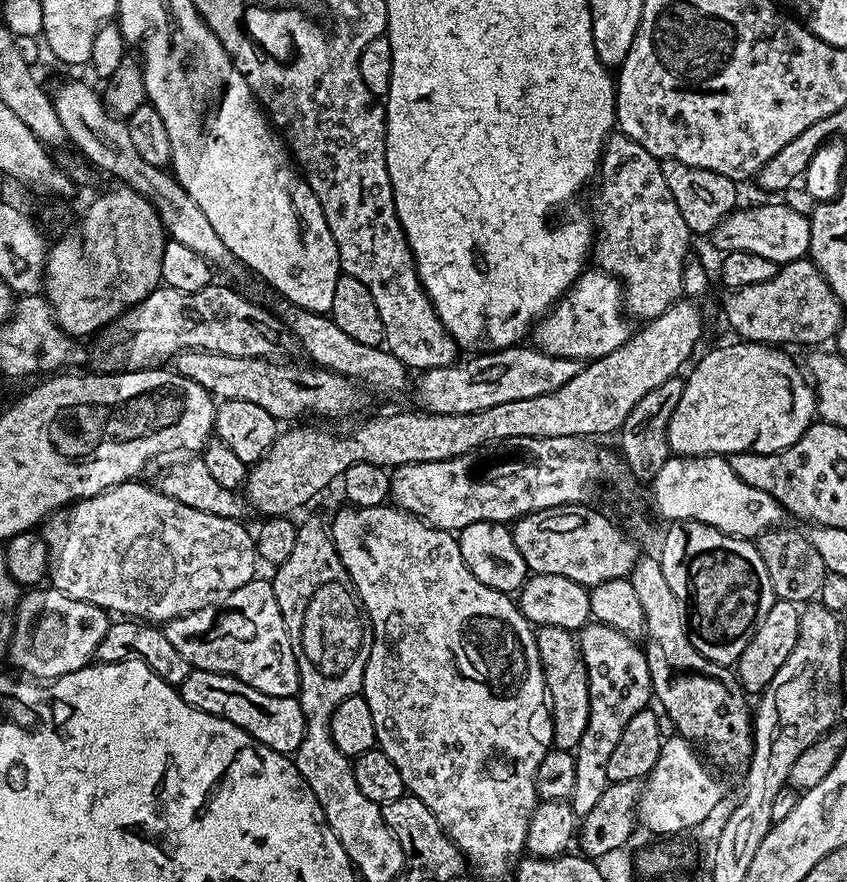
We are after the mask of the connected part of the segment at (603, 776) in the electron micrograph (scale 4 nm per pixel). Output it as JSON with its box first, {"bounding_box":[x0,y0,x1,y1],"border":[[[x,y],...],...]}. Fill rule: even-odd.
{"bounding_box":[570,622,654,818],"border":[[[589,622],[579,629],[578,639],[590,682],[590,722],[586,726],[586,734],[582,734],[582,742],[578,742],[574,749],[575,780],[570,803],[577,817],[583,818],[594,810],[598,798],[602,798],[608,788],[610,781],[606,762],[610,762],[610,754],[614,754],[614,746],[618,746],[618,738],[622,738],[626,722],[649,707],[654,697],[648,653],[641,645],[640,648],[636,645],[639,643],[633,637],[619,632],[614,626]]]}

